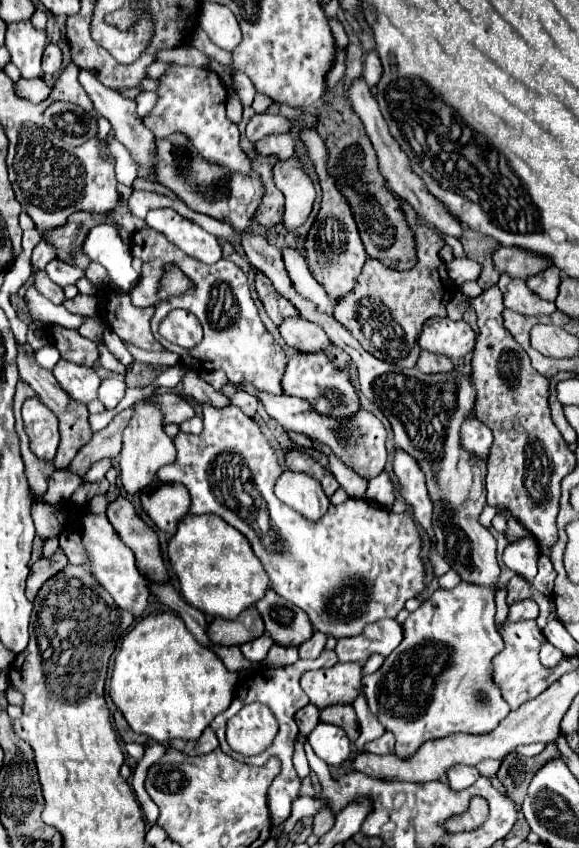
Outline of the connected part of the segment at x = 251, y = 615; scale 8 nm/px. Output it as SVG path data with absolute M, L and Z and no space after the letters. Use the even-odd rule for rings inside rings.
M255 606L245 608L235 620L213 618L207 626L207 638L221 646L239 646L261 634L265 634L265 626Z

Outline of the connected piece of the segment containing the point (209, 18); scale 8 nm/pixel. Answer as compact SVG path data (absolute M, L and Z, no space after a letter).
M203 2L201 16L199 16L199 28L203 28L207 36L211 38L211 42L223 50L233 52L235 46L241 42L239 22L227 6Z

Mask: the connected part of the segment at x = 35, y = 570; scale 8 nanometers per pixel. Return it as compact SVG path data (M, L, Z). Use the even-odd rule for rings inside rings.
M55 552L51 558L39 558L33 566L31 566L31 574L27 578L27 598L33 600L37 590L43 586L43 582L47 578L51 578L53 574L57 574L59 570L63 570L63 566L67 566L67 556L63 552Z

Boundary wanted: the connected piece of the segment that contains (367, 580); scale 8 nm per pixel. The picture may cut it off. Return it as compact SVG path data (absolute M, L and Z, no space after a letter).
M203 406L203 420L205 420L205 428L201 434L193 436L193 434L183 434L179 432L175 436L175 448L177 448L177 458L173 464L165 464L163 468L159 468L157 472L157 478L161 482L179 482L183 484L189 494L191 494L191 508L189 512L191 514L215 514L219 518L223 518L227 524L231 524L233 528L237 528L251 544L255 556L263 562L269 578L271 578L271 590L275 590L281 598L285 598L287 602L295 604L297 608L301 608L303 612L307 612L311 624L315 630L323 632L323 634L329 634L329 636L335 636L335 638L345 638L345 636L355 636L355 632L363 632L363 628L369 624L369 622L377 622L377 620L383 620L383 618L395 618L401 610L403 610L403 604L409 600L409 598L417 598L423 588L425 588L425 564L421 560L421 530L419 530L419 524L413 520L413 516L409 512L401 512L401 514L395 514L387 508L383 508L381 504L373 502L373 500L355 500L355 498L349 498L345 504L331 504L329 510L323 514L321 520L317 522L311 522L307 518L303 518L299 512L291 510L289 506L285 506L283 502L279 502L273 494L273 486L275 486L275 480L281 476L281 466L279 466L279 458L275 456L269 440L263 436L259 424L245 416L237 406L231 406L231 408L223 408L223 410L217 410L217 408L211 408L211 406Z

